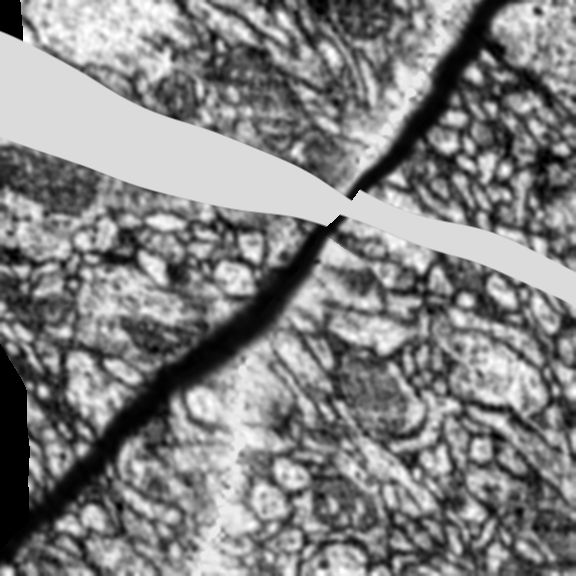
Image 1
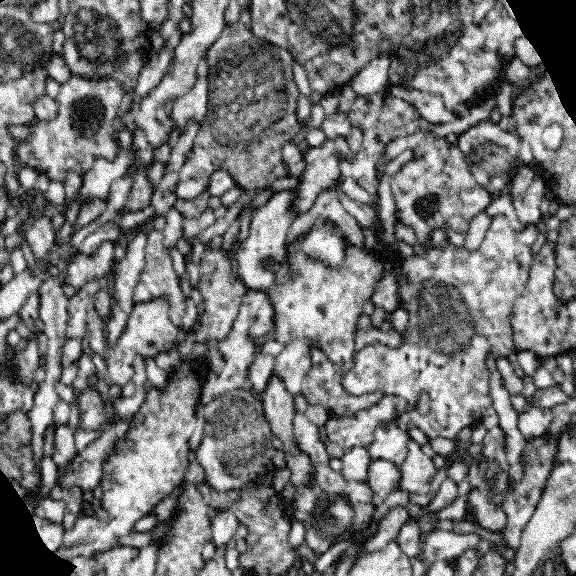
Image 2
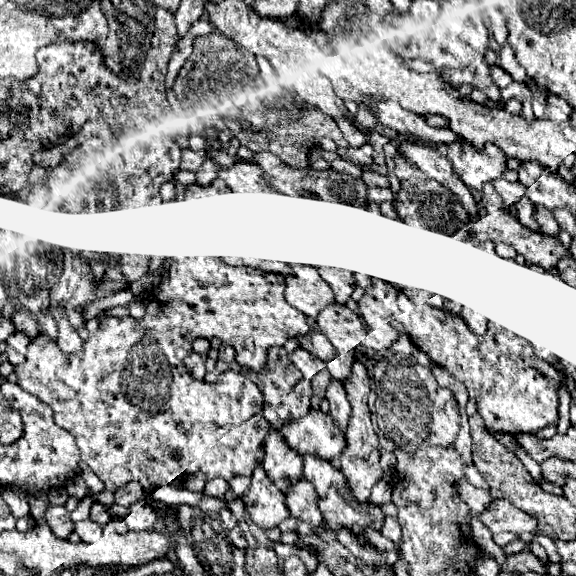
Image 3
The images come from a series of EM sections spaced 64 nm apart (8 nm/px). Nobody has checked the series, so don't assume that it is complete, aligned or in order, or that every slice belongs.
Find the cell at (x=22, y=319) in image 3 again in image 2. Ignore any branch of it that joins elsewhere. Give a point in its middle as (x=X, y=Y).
(x=522, y=181)

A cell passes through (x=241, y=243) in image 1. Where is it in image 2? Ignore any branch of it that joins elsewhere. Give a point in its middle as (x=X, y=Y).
(x=291, y=153)

